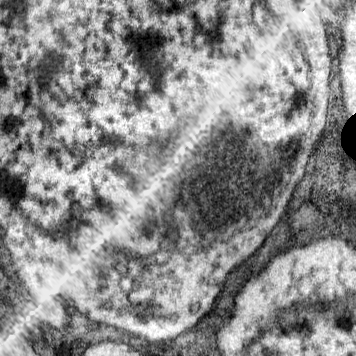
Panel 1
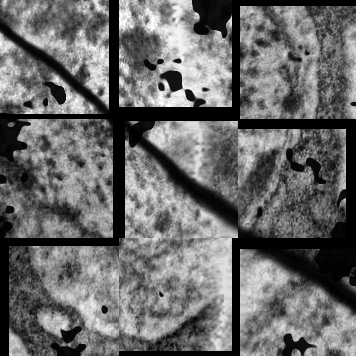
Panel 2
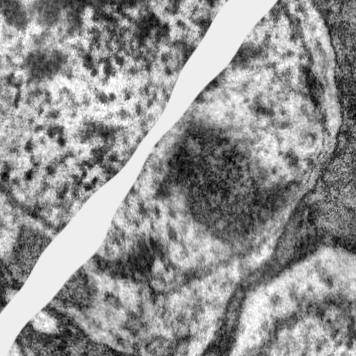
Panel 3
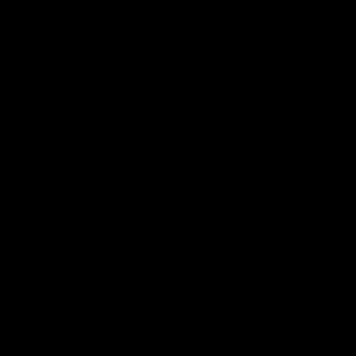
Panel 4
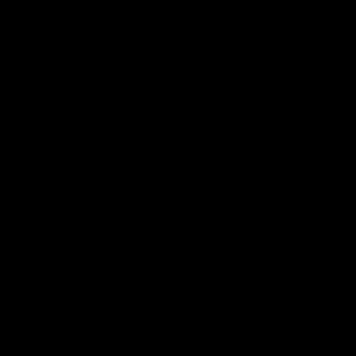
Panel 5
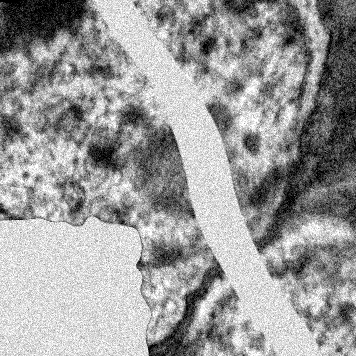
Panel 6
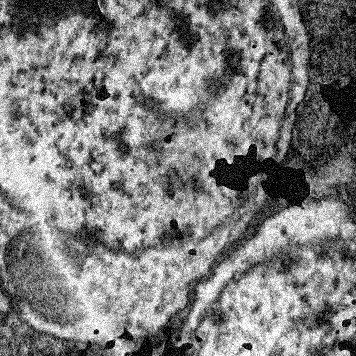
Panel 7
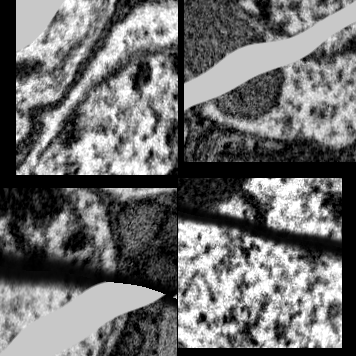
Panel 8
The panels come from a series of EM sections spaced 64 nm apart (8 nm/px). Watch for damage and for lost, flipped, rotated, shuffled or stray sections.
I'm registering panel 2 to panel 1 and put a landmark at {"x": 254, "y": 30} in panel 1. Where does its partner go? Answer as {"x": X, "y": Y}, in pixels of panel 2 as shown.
{"x": 249, "y": 34}

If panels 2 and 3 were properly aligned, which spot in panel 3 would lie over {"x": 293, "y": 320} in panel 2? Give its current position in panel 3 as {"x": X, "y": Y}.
{"x": 301, "y": 355}

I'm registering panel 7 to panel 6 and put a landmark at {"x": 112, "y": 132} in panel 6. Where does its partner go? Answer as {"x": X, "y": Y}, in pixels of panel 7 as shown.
{"x": 122, "y": 115}

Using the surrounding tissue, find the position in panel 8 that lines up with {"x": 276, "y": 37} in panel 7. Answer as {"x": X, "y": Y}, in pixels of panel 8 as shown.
{"x": 88, "y": 253}

